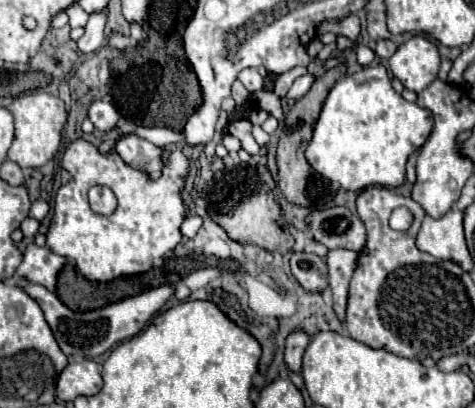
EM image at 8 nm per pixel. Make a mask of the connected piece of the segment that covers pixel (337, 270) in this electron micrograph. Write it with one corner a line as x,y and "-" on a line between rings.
329,250
327,266
329,266
329,284
333,290
333,308
339,320
343,320
345,306
347,306
349,280
357,266
357,254
351,250

